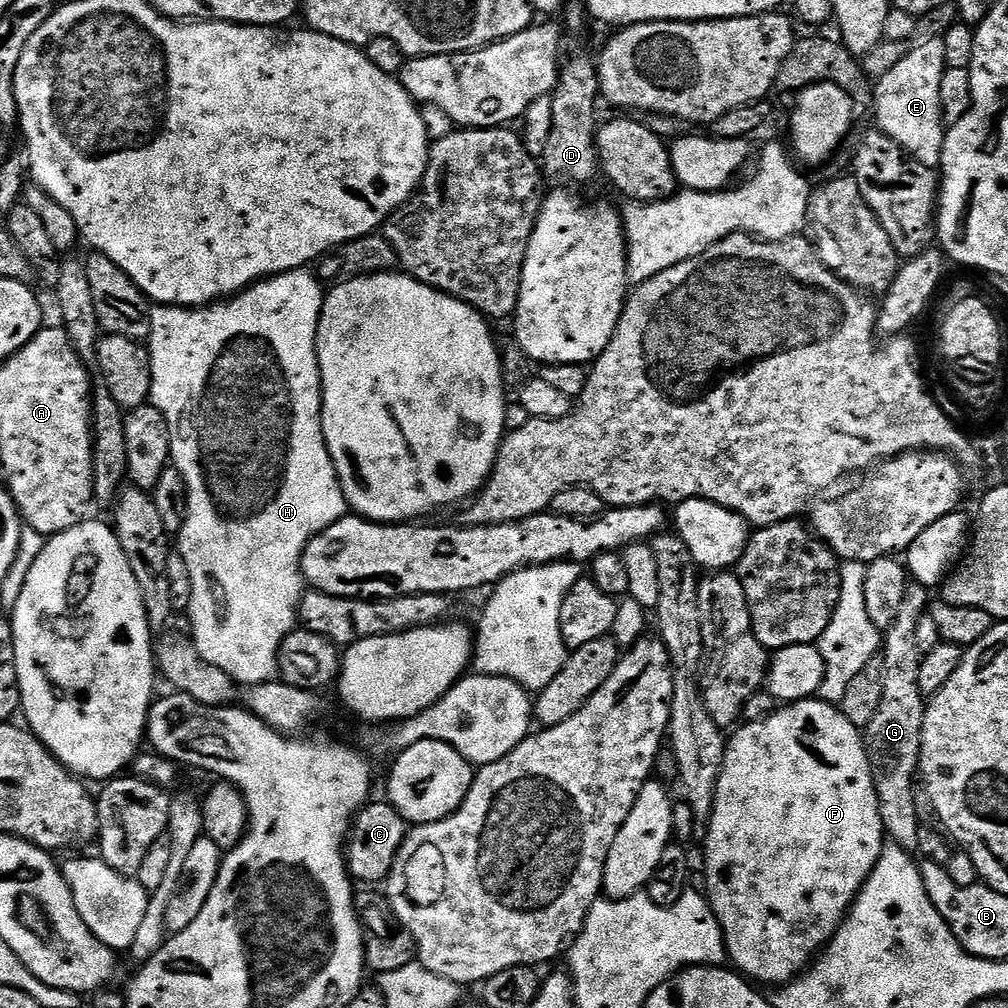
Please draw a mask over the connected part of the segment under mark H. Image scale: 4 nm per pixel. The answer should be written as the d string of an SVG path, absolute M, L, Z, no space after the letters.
M295 268L237 292L223 302L209 304L203 308L178 308L156 306L152 310L152 329L146 341L148 357L152 363L152 395L150 402L166 418L170 426L171 463L186 478L188 487L188 517L178 534L178 551L186 560L193 579L186 618L192 623L190 636L195 641L202 658L214 666L221 667L241 686L275 681L278 676L280 643L292 633L298 624L300 600L306 591L306 581L300 570L300 559L306 546L326 526L338 522L349 511L348 499L336 476L336 467L326 446L324 427L320 413L324 398L320 386L320 363L316 353L316 335L320 325L320 315L326 288L315 271L308 268Z

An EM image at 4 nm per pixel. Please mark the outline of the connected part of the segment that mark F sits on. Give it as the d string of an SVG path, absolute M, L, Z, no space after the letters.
M819 698L788 702L777 707L763 720L745 723L743 727L737 727L727 737L728 749L724 755L722 774L718 778L718 790L714 797L712 817L707 825L708 834L702 840L704 872L708 875L706 895L718 918L720 929L724 932L724 945L728 948L728 960L736 963L735 967L749 981L761 980L764 984L783 986L805 971L817 953L839 930L840 923L844 921L849 908L852 907L860 892L860 887L866 882L866 878L874 870L882 854L886 843L886 833L880 817L880 803L876 797L876 787L872 781L868 749L864 746L861 729L856 728L854 722L850 722L850 718L846 718L835 703L828 703Z

